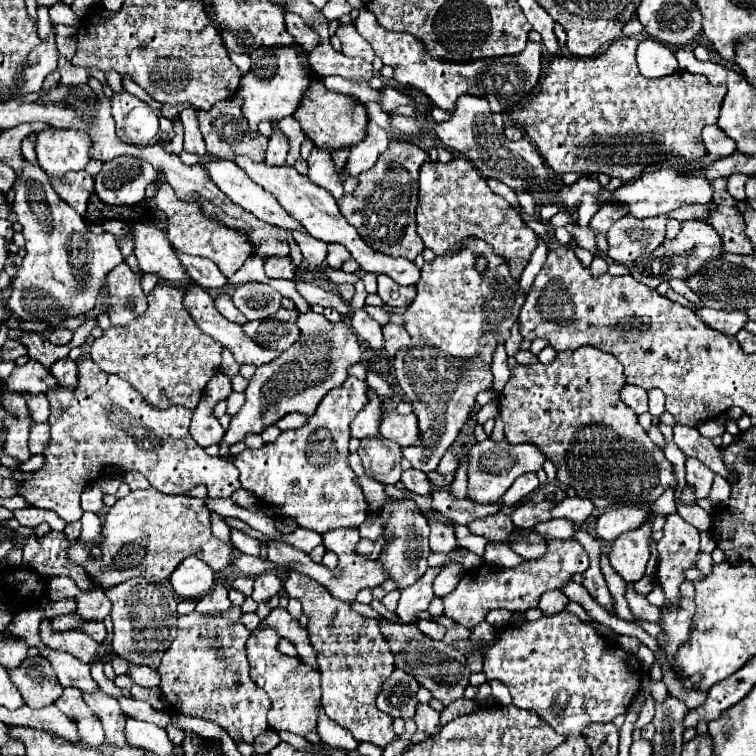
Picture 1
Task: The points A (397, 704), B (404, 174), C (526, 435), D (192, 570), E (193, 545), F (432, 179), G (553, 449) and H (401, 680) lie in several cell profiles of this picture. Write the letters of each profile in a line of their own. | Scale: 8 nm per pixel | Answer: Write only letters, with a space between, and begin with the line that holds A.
A H
B
C G
D
E
F

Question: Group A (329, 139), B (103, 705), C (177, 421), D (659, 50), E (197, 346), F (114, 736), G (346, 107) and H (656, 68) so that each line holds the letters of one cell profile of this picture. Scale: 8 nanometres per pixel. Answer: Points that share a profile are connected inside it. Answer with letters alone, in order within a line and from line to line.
A G
B F
C
D H
E

